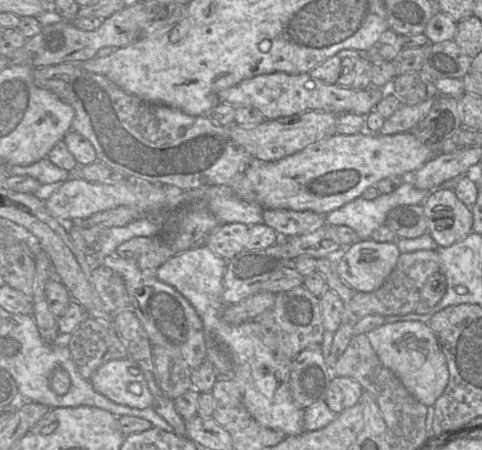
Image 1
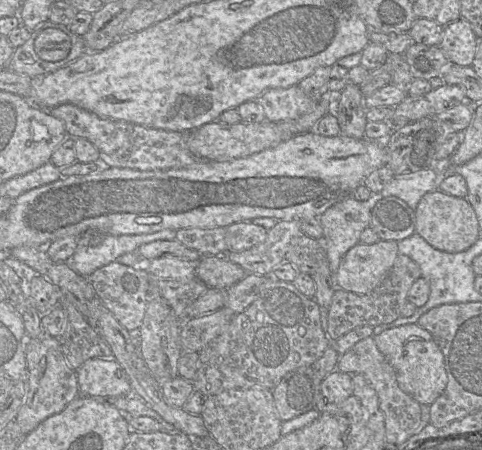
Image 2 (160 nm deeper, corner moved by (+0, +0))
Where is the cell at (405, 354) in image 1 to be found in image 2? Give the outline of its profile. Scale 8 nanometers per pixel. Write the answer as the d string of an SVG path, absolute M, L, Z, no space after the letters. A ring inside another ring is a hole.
M415 323L390 328L372 337L394 368L399 387L421 405L431 405L448 382L443 353L432 335Z

